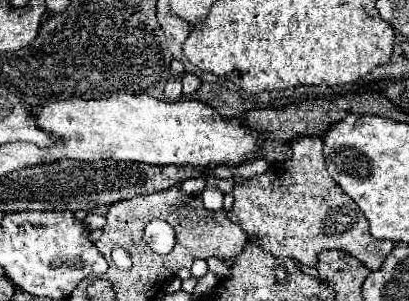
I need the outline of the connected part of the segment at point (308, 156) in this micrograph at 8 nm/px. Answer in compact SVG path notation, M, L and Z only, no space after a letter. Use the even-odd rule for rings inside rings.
M317 137L295 139L291 149L293 157L289 161L273 163L267 173L235 185L235 203L229 211L229 219L239 223L253 243L275 257L287 255L299 259L307 267L317 267L319 253L337 249L353 255L371 271L377 271L393 243L369 235L369 225L365 223L361 209L327 173L323 141Z

